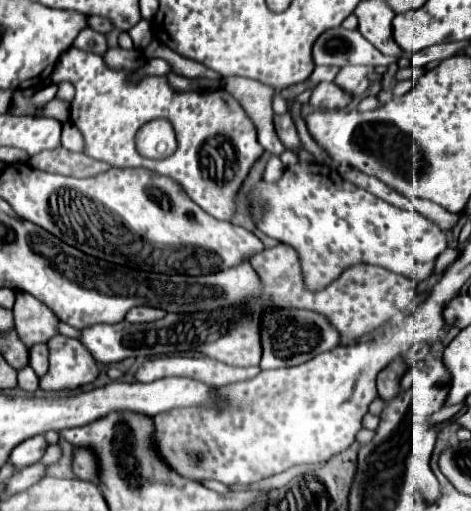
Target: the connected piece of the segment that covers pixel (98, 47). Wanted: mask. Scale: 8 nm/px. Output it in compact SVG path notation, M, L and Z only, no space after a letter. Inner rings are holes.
M91 28L81 30L81 34L75 38L73 46L79 48L79 50L85 50L85 52L99 54L99 56L103 56L107 52L107 40L105 40L105 36L95 32L95 30L91 30Z

